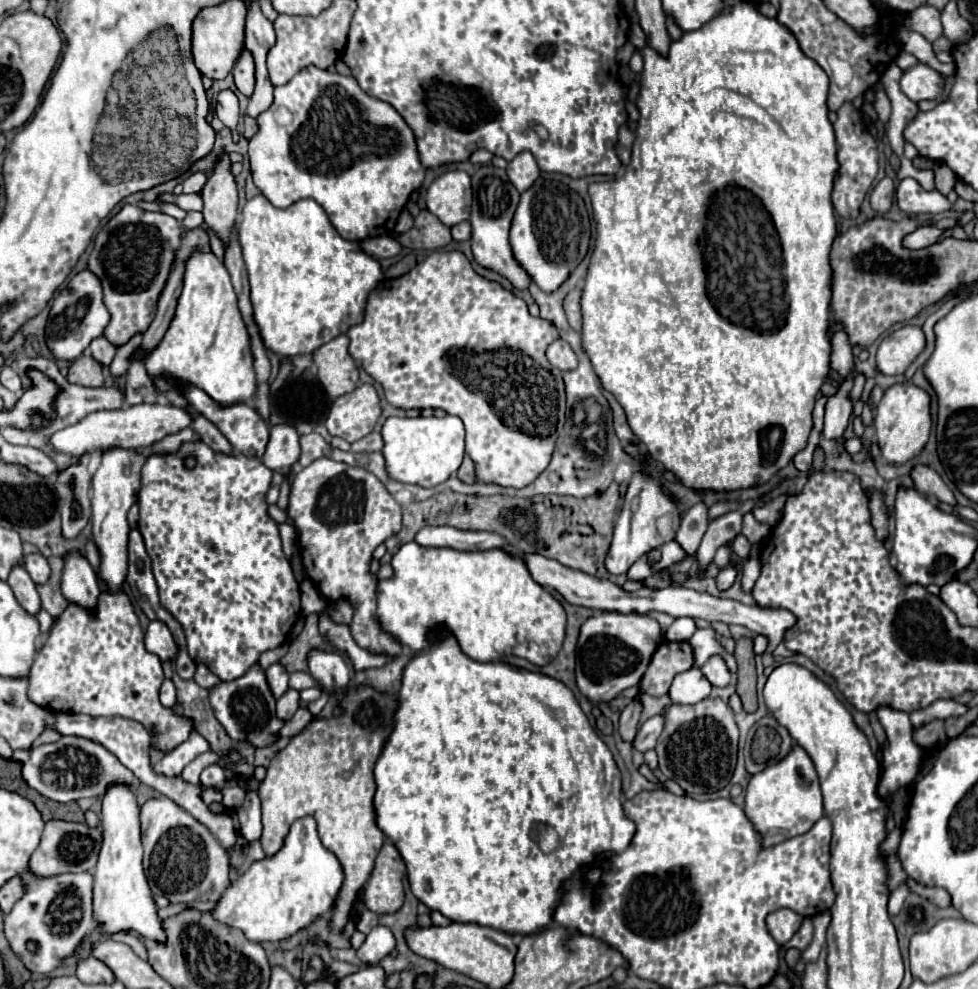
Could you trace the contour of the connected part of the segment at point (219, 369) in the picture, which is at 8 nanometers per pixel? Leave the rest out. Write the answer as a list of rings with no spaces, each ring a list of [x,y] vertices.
[[[193,253],[187,259],[183,293],[163,341],[151,355],[139,349],[137,357],[145,357],[151,379],[165,379],[177,391],[179,385],[197,387],[221,407],[249,403],[257,389],[249,333],[241,319],[229,273],[213,253]]]

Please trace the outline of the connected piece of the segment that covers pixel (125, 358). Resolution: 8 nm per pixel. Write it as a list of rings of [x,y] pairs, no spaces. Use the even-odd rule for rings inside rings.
[[[139,333],[131,338],[127,344],[118,348],[115,357],[110,364],[111,374],[115,378],[127,373],[131,359],[137,348],[141,345],[141,337],[143,337],[143,334]]]

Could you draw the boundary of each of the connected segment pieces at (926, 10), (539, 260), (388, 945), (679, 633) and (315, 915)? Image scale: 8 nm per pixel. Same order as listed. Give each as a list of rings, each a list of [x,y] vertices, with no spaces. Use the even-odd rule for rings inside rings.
[[[919,7],[919,9],[915,9],[913,13],[907,15],[903,25],[907,29],[911,29],[911,31],[921,33],[927,41],[935,41],[943,33],[939,11],[935,7]]]
[[[539,177],[525,193],[511,221],[509,241],[515,261],[527,271],[527,275],[539,285],[541,291],[555,291],[569,273],[583,261],[589,247],[591,227],[589,215],[579,193],[563,187],[557,179]]]
[[[375,927],[367,939],[363,941],[363,945],[357,949],[357,957],[367,963],[367,965],[377,965],[381,959],[385,959],[391,951],[395,949],[395,937],[391,933],[391,929],[385,927]]]
[[[679,617],[675,623],[665,631],[665,637],[669,641],[689,641],[691,635],[695,633],[695,621],[691,617]]]
[[[303,817],[291,825],[283,849],[273,857],[255,861],[239,881],[229,883],[229,889],[215,903],[213,919],[241,929],[255,943],[281,941],[331,913],[343,883],[343,869],[337,857],[323,847],[313,817]]]

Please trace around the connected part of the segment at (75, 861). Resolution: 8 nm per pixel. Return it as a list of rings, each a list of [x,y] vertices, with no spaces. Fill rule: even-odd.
[[[49,821],[45,825],[43,837],[35,853],[31,855],[31,871],[49,877],[49,875],[59,875],[59,873],[81,873],[81,871],[91,871],[97,863],[97,853],[99,853],[99,843],[103,841],[101,829],[81,825],[81,823],[69,823],[69,821]],[[65,823],[65,825],[57,825]]]

